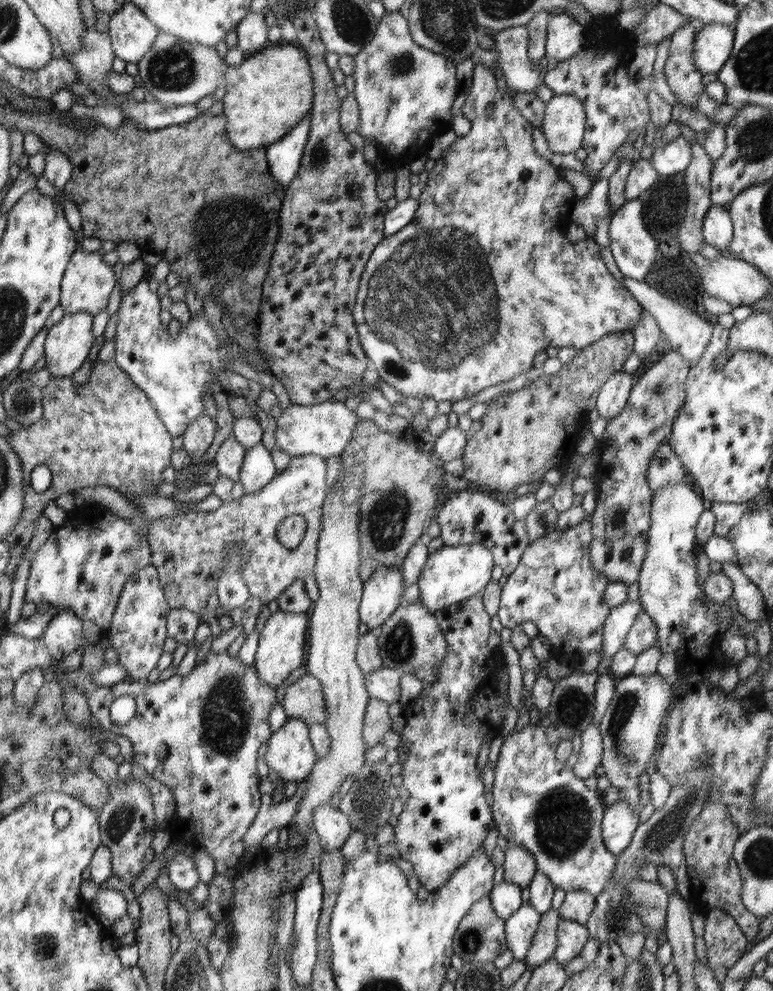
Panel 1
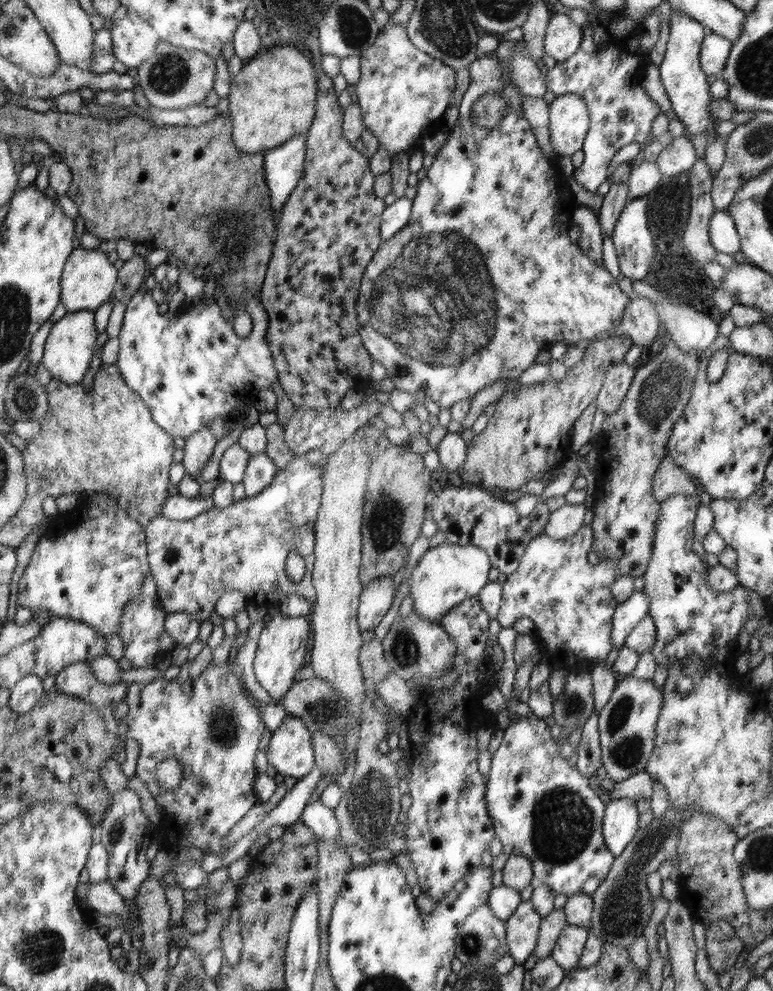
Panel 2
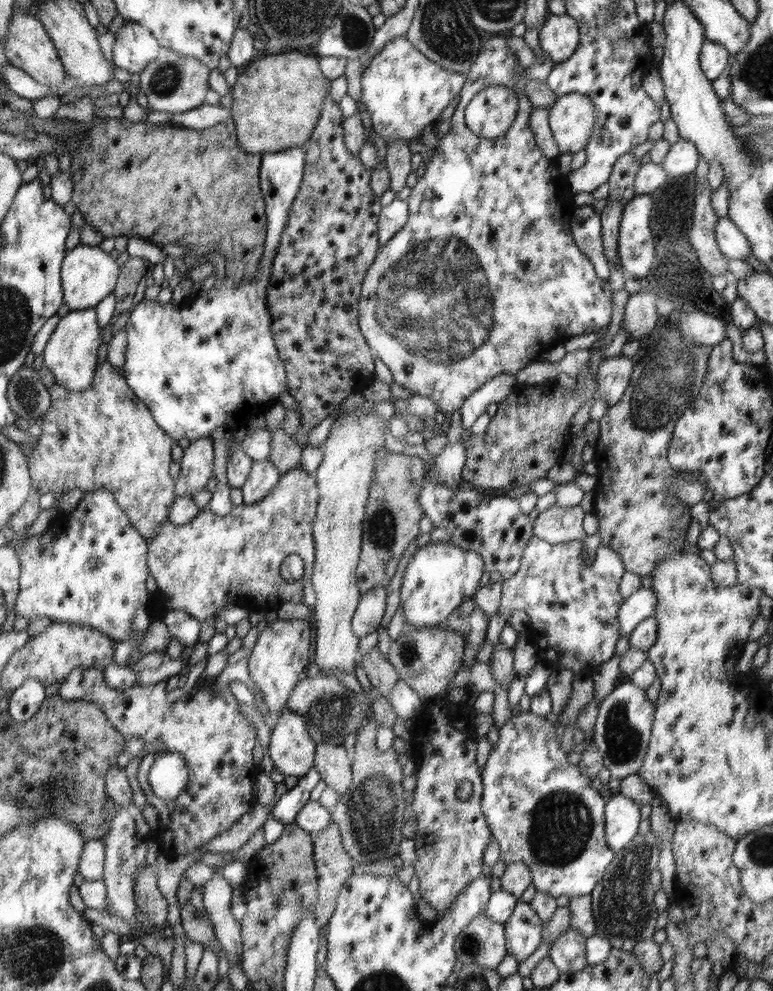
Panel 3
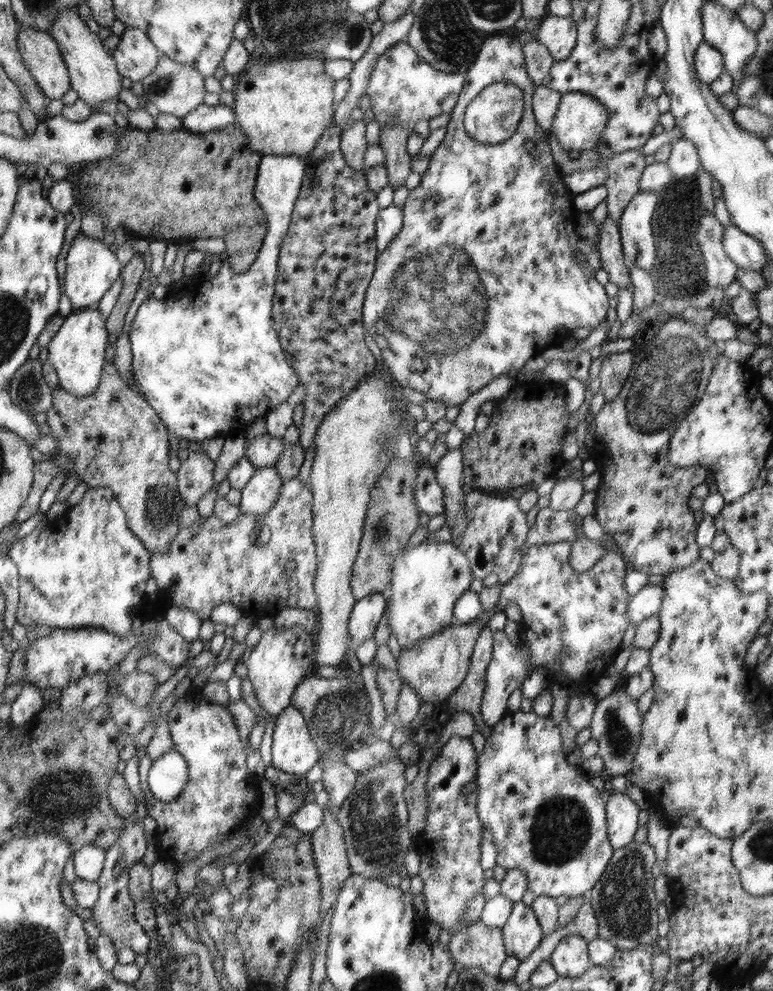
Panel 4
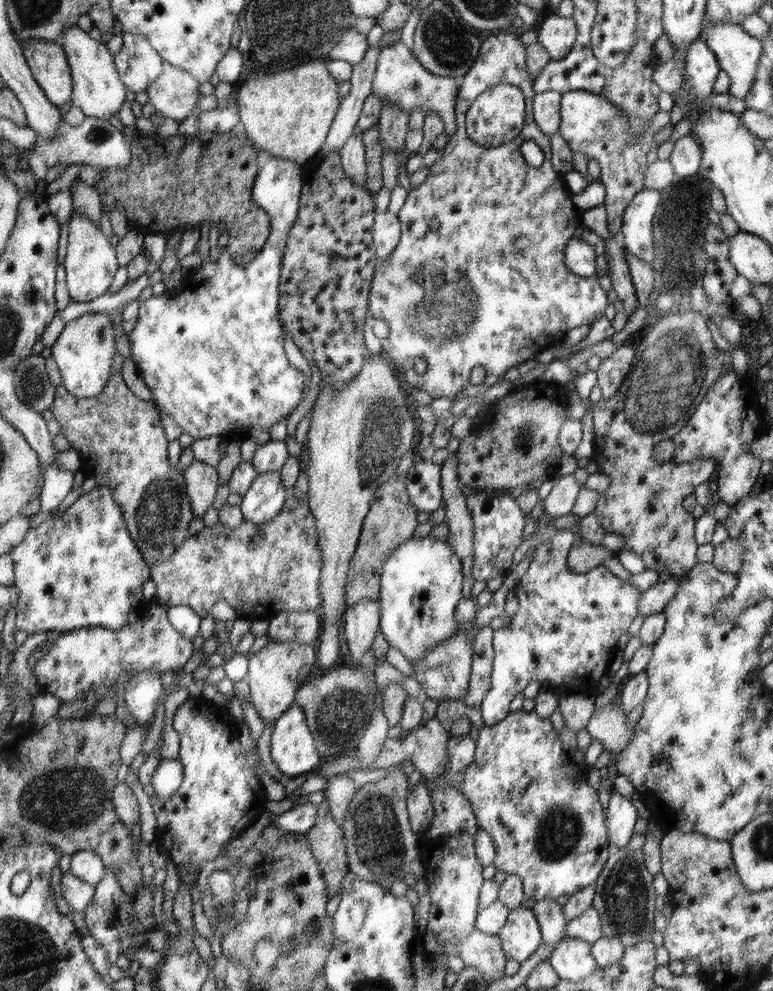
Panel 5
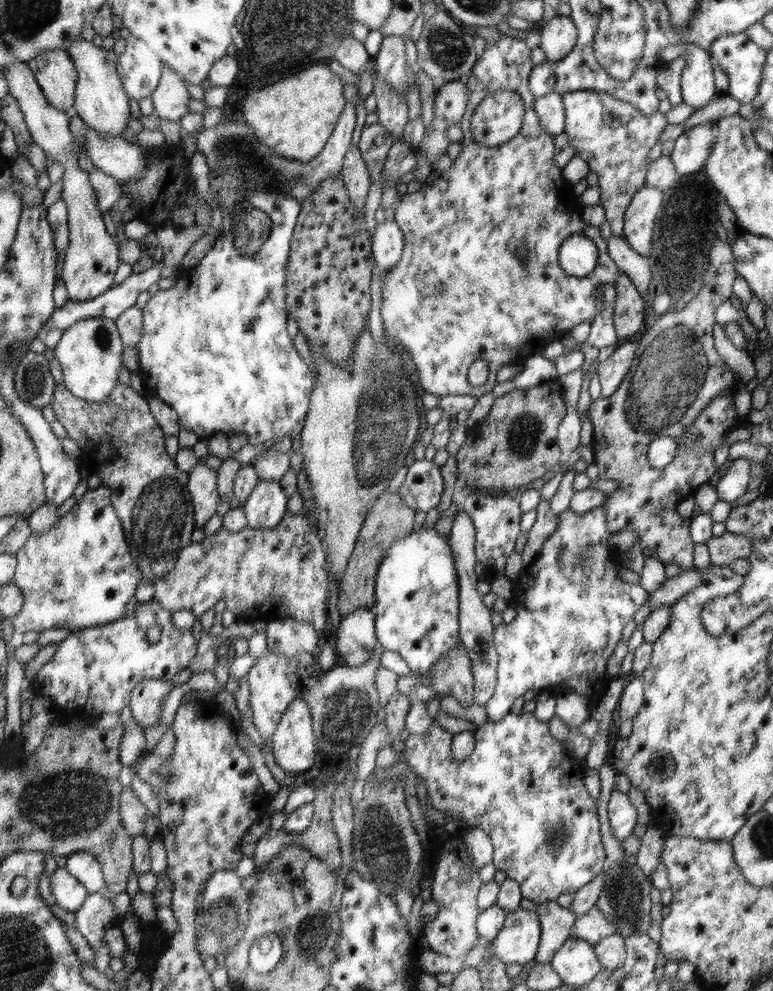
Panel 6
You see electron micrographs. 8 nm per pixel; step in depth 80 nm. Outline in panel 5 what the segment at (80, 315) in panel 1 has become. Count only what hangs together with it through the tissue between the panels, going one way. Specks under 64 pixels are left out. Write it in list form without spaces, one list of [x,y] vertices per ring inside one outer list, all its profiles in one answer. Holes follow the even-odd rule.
[[[100,312],[84,314],[65,324],[59,339],[50,347],[51,357],[56,361],[63,384],[69,393],[80,398],[95,398],[103,394],[112,372],[116,335],[110,317]]]

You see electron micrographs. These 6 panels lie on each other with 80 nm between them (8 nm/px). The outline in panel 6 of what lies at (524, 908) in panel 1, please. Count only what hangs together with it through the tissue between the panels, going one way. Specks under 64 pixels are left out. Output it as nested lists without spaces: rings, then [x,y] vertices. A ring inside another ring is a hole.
[[[518,907],[514,912],[507,913],[502,930],[486,948],[478,947],[476,950],[472,949],[465,956],[463,969],[478,970],[480,966],[483,966],[484,959],[488,959],[489,956],[497,956],[504,964],[517,962],[518,964],[525,965],[538,954],[540,942],[542,942],[542,921],[539,919],[539,913]]]

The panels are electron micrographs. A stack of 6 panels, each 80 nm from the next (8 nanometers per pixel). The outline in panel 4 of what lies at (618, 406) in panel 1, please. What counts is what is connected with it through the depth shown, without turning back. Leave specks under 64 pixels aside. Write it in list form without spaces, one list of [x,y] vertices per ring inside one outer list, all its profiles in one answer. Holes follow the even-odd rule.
[[[633,351],[611,353],[600,366],[600,388],[605,400],[616,398],[626,379],[630,376],[632,365],[636,364]]]

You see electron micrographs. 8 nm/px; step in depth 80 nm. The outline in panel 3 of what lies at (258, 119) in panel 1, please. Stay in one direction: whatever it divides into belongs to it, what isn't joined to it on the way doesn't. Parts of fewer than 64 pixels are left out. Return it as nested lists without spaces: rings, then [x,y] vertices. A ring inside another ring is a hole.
[[[289,51],[254,60],[240,71],[231,87],[234,98],[230,106],[232,135],[246,152],[252,154],[305,147],[320,123],[330,85],[331,81],[324,77],[319,57],[315,54]]]

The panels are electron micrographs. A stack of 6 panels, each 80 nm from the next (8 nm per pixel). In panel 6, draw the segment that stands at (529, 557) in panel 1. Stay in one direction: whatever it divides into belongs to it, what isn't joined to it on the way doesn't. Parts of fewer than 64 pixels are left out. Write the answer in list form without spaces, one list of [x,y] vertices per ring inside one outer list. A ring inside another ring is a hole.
[[[604,507],[577,514],[572,509],[558,514],[556,532],[542,544],[538,557],[520,572],[512,582],[512,606],[517,615],[511,623],[502,622],[494,628],[493,641],[498,658],[497,685],[486,706],[490,721],[502,720],[510,714],[516,698],[520,698],[532,688],[539,689],[544,684],[564,686],[572,693],[582,696],[596,696],[602,686],[606,686],[608,658],[613,655],[622,638],[622,628],[648,600],[648,592],[641,585],[630,584],[618,576],[616,566],[622,566],[616,558],[616,551],[610,549],[610,532],[606,523]]]

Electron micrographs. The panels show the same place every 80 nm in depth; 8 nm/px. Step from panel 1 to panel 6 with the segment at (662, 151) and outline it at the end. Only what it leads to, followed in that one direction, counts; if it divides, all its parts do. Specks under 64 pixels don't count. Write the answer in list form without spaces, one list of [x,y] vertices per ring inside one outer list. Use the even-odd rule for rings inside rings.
[[[712,122],[684,129],[674,144],[675,147],[669,157],[678,175],[703,171],[705,162],[712,152],[713,144],[715,144]]]

